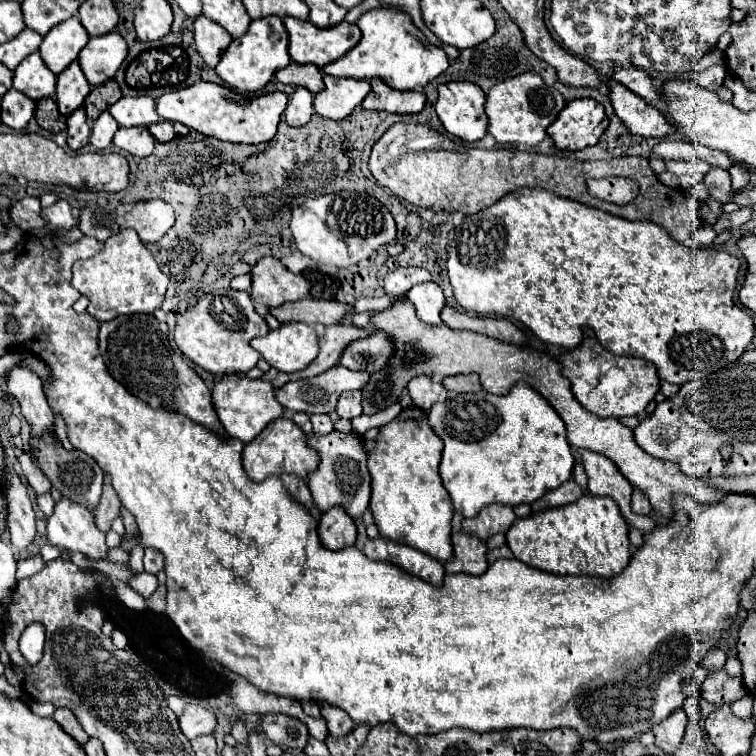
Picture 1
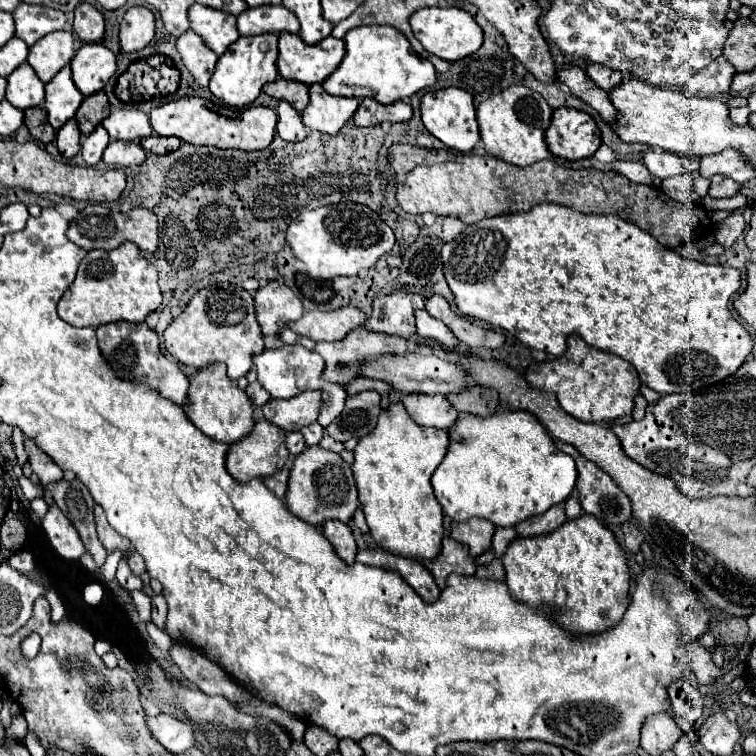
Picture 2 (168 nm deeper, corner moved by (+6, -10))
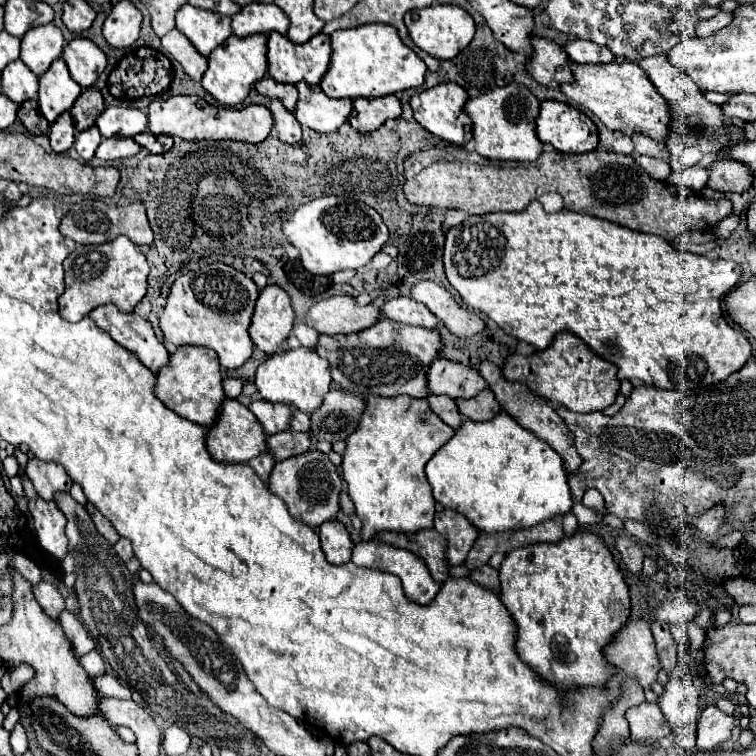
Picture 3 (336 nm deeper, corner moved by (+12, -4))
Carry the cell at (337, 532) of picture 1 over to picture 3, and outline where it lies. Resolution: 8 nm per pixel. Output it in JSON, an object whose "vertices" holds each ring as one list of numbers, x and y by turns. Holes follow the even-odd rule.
{"vertices":[[328,520,318,528,322,552,330,564,346,564,352,554,352,540,344,524,338,520]]}

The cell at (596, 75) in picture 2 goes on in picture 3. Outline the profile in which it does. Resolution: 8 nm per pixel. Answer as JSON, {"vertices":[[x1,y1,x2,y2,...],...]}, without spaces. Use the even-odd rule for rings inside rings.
{"vertices":[[572,38,564,50,568,52,568,58,578,64,608,64,614,62,616,56,602,46,596,46,594,42,584,42,580,38]]}

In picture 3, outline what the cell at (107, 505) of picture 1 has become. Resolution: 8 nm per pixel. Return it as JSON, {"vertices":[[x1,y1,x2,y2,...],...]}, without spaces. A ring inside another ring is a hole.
{"vertices":[[90,502,86,504,86,510,88,510,88,514,92,516,92,520,94,520,94,524,96,524,96,530,106,538,106,542,108,544,114,544,120,536,118,536,118,532,114,530,114,526,96,510,96,506,92,506]]}

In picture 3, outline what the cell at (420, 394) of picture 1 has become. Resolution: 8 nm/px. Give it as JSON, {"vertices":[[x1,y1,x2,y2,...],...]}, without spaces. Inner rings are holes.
{"vertices":[[428,396,426,400,428,400,430,408,432,408,448,426,452,426,454,430,458,430,458,426,462,426,464,418,462,418,462,414,460,414,460,410,458,410,458,406,456,406,456,402,454,402,452,398]]}

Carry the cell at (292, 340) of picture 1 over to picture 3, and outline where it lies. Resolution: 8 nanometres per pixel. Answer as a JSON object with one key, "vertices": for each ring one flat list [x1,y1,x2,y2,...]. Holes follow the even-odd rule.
{"vertices":[[298,348,298,350,288,350,282,354,270,356,258,370,256,370,256,388,260,396,268,402,278,402,278,404,288,404,294,406,300,412,310,414,316,410,324,398,324,394,330,390,330,366,328,360,320,358,314,348]]}

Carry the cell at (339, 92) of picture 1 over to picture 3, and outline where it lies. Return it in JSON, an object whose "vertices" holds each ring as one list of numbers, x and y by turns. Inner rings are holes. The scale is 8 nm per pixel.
{"vertices":[[300,82,296,88,300,92,300,98,294,116,302,126,312,128,314,132,334,132,348,120,352,112,350,98,332,100,322,92,318,84]]}

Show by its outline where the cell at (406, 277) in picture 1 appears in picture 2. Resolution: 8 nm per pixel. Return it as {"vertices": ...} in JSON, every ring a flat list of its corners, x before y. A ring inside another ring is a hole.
{"vertices":[[396,290,388,296,378,296,372,302,372,316,366,320,364,328,410,338,416,334,414,310,418,308,424,308,424,298,420,294]]}

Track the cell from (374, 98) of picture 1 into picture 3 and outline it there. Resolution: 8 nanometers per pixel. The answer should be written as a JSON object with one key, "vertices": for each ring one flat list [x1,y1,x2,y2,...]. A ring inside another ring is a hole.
{"vertices":[[392,94,382,98,356,98,350,114,350,124,358,132,372,132,380,128,388,118,400,116,400,100]]}

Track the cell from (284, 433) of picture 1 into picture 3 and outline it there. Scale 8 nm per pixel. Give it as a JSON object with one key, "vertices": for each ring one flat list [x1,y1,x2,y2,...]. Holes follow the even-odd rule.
{"vertices":[[226,398,220,406,216,422,210,426,206,436,206,448,216,462,248,462,250,458,266,452,266,434,256,416,238,400]]}

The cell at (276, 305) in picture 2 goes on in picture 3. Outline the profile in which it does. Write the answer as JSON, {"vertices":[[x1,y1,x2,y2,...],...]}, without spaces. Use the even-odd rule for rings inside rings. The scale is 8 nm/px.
{"vertices":[[268,284,260,292,250,324,250,338,254,346,264,354,276,354,290,336,292,322,294,310,288,294,282,288]]}

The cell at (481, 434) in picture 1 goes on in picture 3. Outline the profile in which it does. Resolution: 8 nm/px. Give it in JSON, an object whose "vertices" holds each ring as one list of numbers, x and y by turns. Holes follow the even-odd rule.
{"vertices":[[504,412,488,422,466,420,428,460,426,478,436,502,464,514,478,532,486,534,530,528,548,518,566,516,574,502,562,458]]}

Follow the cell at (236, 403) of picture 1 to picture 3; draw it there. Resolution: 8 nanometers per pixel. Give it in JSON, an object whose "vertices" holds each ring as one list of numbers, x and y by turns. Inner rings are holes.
{"vertices":[[180,346,174,354,170,354,168,364,156,372,154,394,178,416,188,418,200,426,212,426,212,420,216,420,218,408,226,398,216,354,202,346]]}

